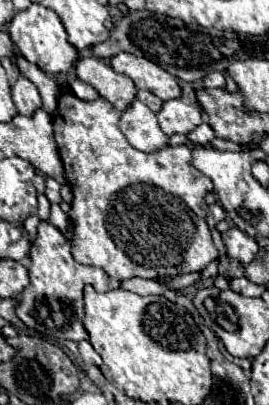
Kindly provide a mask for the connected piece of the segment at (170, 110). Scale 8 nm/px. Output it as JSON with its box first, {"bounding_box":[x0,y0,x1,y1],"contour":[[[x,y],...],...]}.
{"bounding_box":[156,100,202,134],"contour":[[[166,100],[162,110],[156,114],[164,134],[186,134],[202,122],[202,110],[196,104],[186,104],[182,100]]]}

